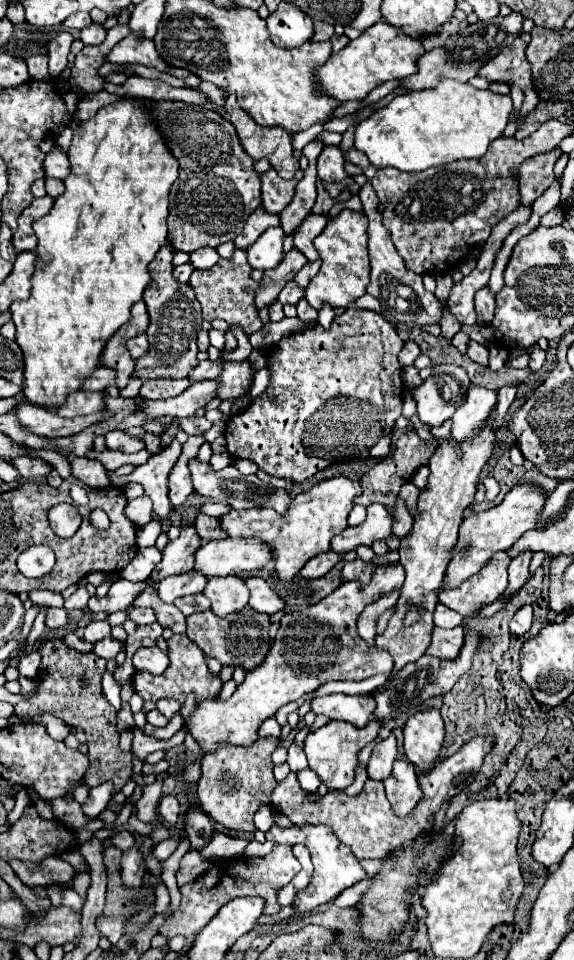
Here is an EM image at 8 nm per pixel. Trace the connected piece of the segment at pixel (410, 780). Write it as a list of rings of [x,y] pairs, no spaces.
[[[397,760],[393,764],[391,776],[383,780],[383,786],[385,786],[385,794],[391,802],[391,810],[397,816],[407,816],[421,800],[421,788],[419,788],[417,774],[415,774],[415,768],[411,766],[411,762]]]

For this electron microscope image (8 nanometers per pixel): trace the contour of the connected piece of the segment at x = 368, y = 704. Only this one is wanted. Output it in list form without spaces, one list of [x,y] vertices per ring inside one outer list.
[[[331,694],[323,698],[315,698],[311,704],[315,714],[325,714],[331,720],[343,720],[362,728],[375,712],[375,700],[369,694],[361,696],[345,696],[345,694]]]

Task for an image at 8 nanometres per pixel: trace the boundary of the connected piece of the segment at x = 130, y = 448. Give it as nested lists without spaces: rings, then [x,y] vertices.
[[[111,430],[105,434],[105,446],[109,450],[121,450],[121,452],[137,452],[137,450],[143,450],[143,442],[133,438],[133,436],[127,436],[125,432],[121,430]]]

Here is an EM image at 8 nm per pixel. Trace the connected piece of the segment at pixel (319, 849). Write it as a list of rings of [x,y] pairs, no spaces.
[[[293,825],[290,828],[273,826],[267,832],[267,840],[275,842],[275,844],[287,844],[289,846],[302,843],[308,848],[311,854],[311,860],[313,860],[313,866],[315,866],[313,878],[311,878],[309,886],[305,890],[299,890],[297,896],[295,896],[295,908],[301,914],[313,912],[317,906],[335,900],[343,890],[347,890],[347,888],[351,888],[357,882],[361,882],[361,880],[367,878],[367,872],[363,870],[363,866],[359,864],[359,860],[353,856],[351,848],[347,844],[343,844],[339,838],[335,838],[333,832],[331,832],[331,828],[327,828],[327,825]]]

